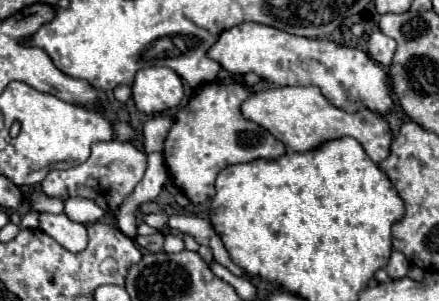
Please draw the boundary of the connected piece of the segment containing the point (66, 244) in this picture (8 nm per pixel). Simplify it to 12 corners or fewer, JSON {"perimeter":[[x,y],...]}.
{"perimeter":[[39,214],[39,230],[69,252],[87,246],[85,224],[65,214]]}

